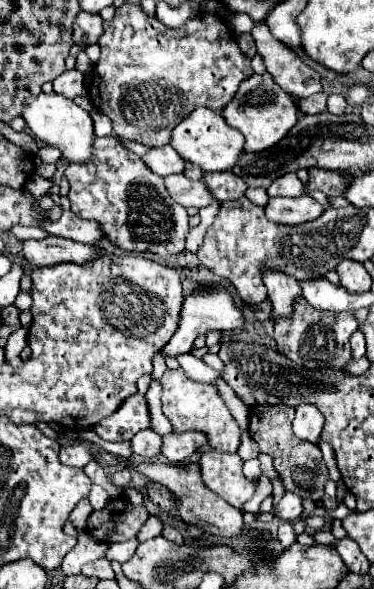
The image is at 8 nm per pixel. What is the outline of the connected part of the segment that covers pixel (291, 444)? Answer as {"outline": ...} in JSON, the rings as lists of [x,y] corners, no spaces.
{"outline":[[[259,405],[249,411],[249,431],[251,437],[257,441],[261,453],[269,453],[275,461],[275,469],[283,479],[287,491],[297,493],[301,499],[319,501],[323,497],[323,487],[329,481],[327,467],[323,463],[321,449],[313,443],[299,441],[291,431],[295,409],[289,405]]]}

